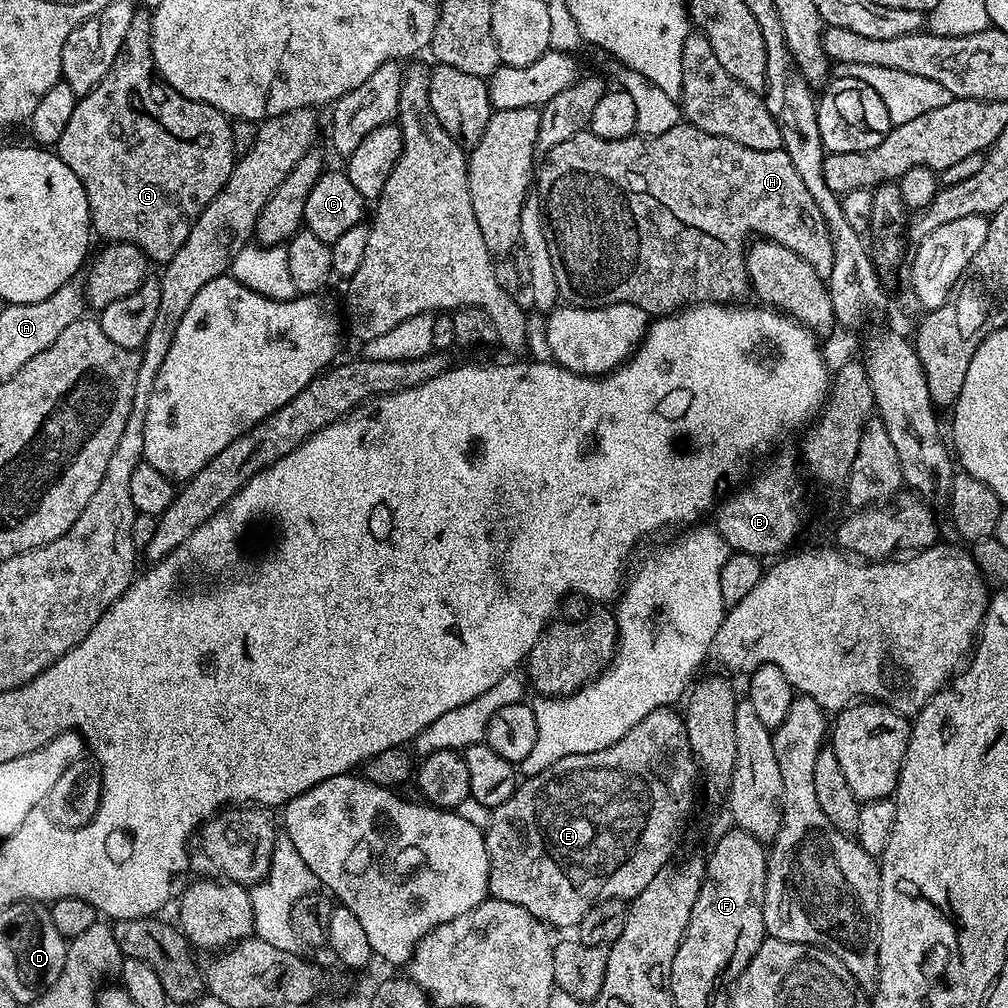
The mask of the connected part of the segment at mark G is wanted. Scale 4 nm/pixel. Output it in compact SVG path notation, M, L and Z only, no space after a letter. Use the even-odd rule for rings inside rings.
M138 10L134 14L134 22L130 24L130 30L126 30L126 38L122 41L122 50L118 50L118 58L114 58L114 62L102 78L102 82L98 82L98 86L94 90L90 90L85 96L77 99L74 114L70 114L70 123L67 124L66 131L62 133L62 138L54 145L54 151L57 156L62 158L62 162L66 162L66 166L70 166L70 170L74 170L74 174L86 190L88 209L92 215L93 233L99 239L101 236L101 241L104 242L138 246L152 262L156 262L156 260L167 262L174 258L174 254L178 254L178 250L186 242L186 238L190 234L194 222L202 214L202 210L206 210L206 206L220 193L222 186L226 186L232 168L238 159L232 137L232 120L214 106L178 94L178 90L174 90L160 79L152 57L152 17L144 10Z

